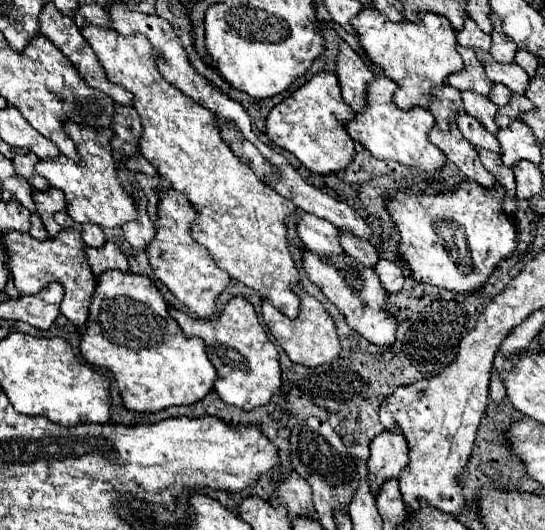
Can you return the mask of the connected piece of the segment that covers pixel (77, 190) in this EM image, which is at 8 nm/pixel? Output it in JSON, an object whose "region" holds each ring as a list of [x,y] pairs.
{"region":[[[65,120],[65,132],[77,144],[79,160],[71,160],[63,154],[55,158],[43,158],[35,164],[35,172],[43,176],[51,186],[63,190],[67,202],[67,214],[77,224],[91,222],[101,228],[117,228],[129,220],[135,220],[137,218],[135,200],[131,194],[127,194],[121,188],[115,172],[115,162],[111,158],[109,142],[113,138],[113,130],[111,128],[97,130],[97,128],[77,124],[73,120]]]}

